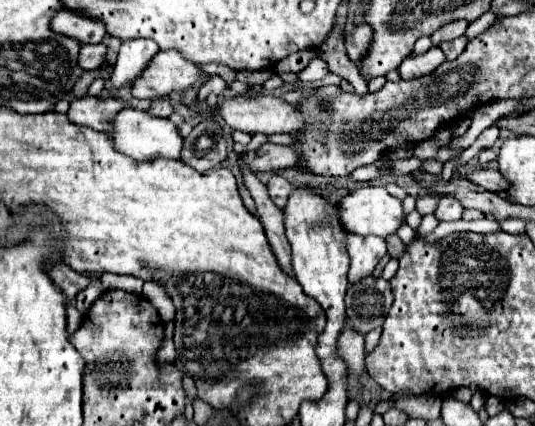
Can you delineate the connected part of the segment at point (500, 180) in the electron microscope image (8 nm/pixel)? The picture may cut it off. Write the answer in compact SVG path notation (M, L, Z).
M478 169L472 175L468 175L468 179L476 185L482 185L488 191L508 191L510 183L506 181L506 177L500 171L490 171L490 169Z

